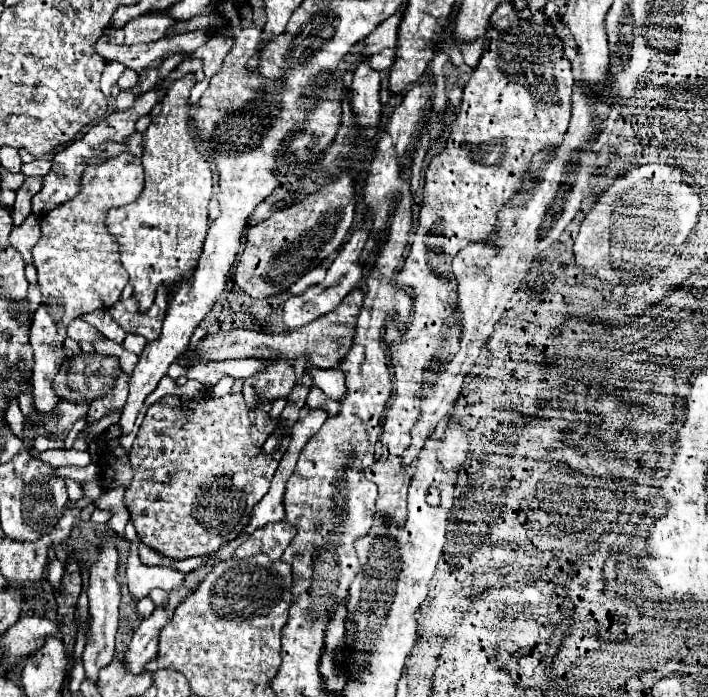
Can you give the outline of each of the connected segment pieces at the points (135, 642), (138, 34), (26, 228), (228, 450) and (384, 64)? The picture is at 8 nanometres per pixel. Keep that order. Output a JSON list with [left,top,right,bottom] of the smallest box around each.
[[124,593,182,673],[124,13,176,45],[10,213,40,263],[124,393,290,561],[369,48,395,71]]

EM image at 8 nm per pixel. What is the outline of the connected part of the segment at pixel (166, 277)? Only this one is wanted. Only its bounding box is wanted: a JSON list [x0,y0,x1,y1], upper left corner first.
[106,73,212,311]

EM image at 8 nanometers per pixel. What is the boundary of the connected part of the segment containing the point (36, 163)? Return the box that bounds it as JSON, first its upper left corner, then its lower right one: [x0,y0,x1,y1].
[22,159,50,177]

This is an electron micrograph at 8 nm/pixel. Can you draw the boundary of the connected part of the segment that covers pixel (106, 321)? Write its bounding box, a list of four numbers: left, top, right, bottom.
[82,311,126,343]

